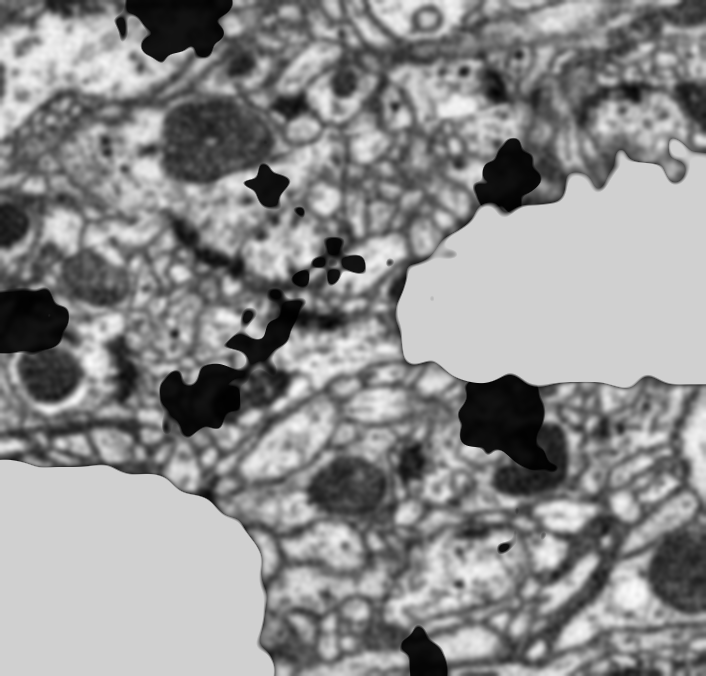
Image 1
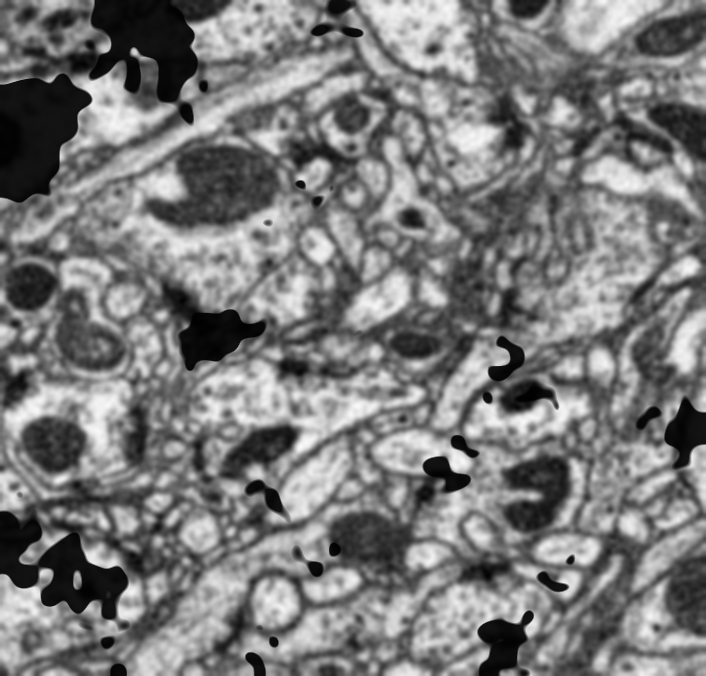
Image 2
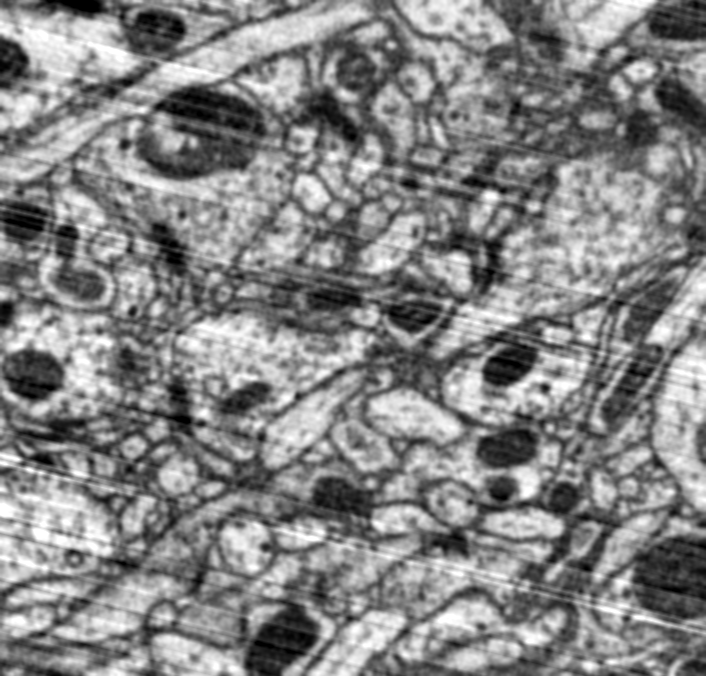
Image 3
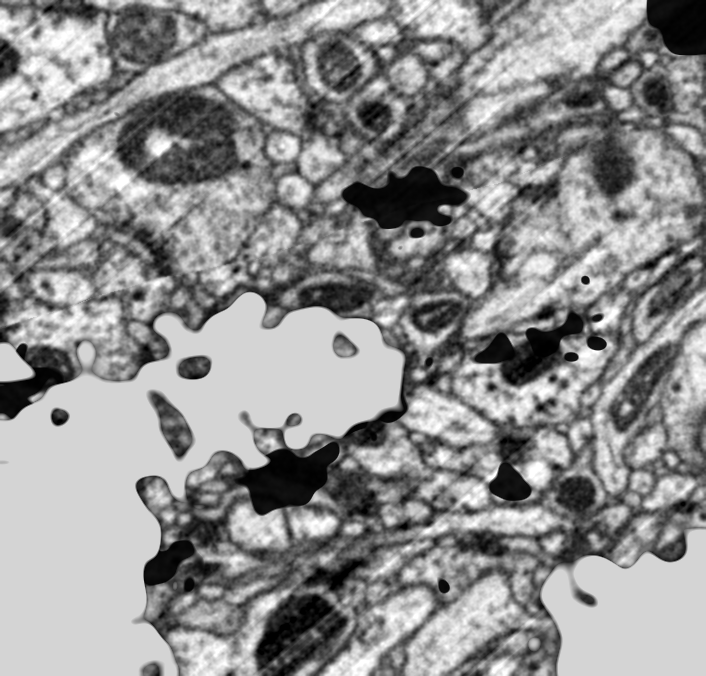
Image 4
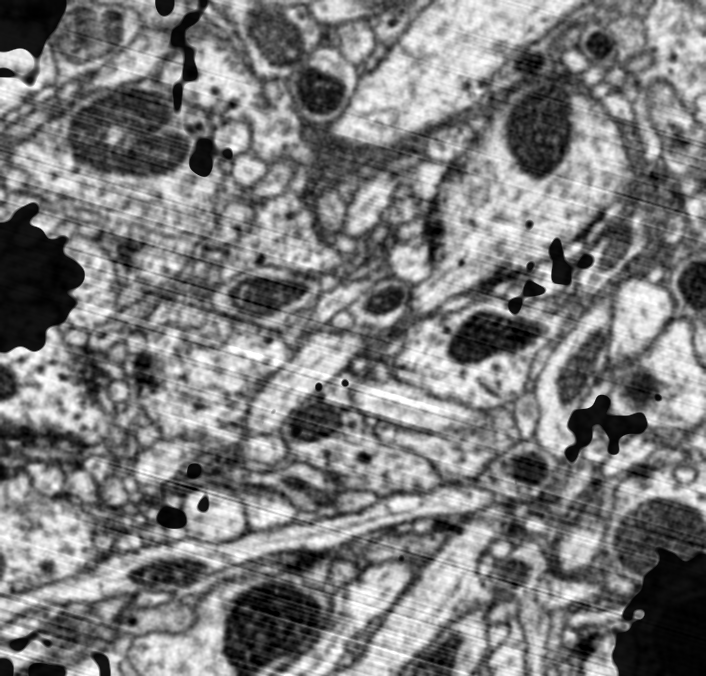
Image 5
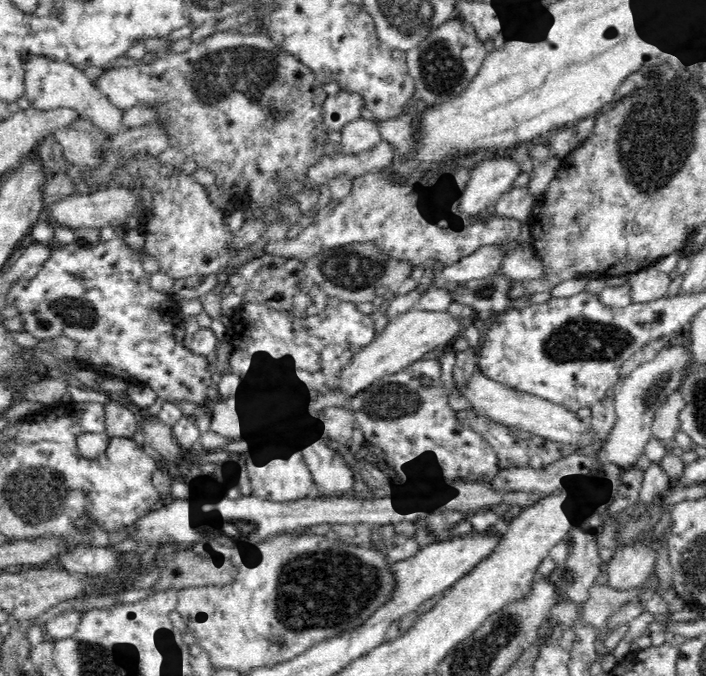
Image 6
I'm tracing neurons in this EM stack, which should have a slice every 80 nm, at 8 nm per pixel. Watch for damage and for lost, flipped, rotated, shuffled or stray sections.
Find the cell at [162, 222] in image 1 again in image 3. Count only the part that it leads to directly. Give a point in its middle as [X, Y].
[112, 243]

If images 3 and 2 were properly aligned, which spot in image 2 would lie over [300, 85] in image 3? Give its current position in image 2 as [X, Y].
[297, 132]

